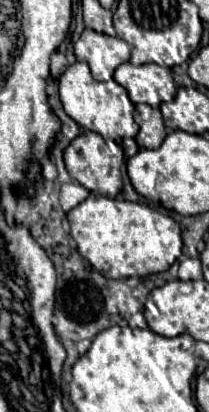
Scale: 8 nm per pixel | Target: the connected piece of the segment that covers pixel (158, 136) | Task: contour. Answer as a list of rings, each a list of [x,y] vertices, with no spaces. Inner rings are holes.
[[[140,105],[136,111],[136,123],[140,127],[136,135],[136,143],[144,149],[156,149],[166,137],[166,125],[158,109]]]

